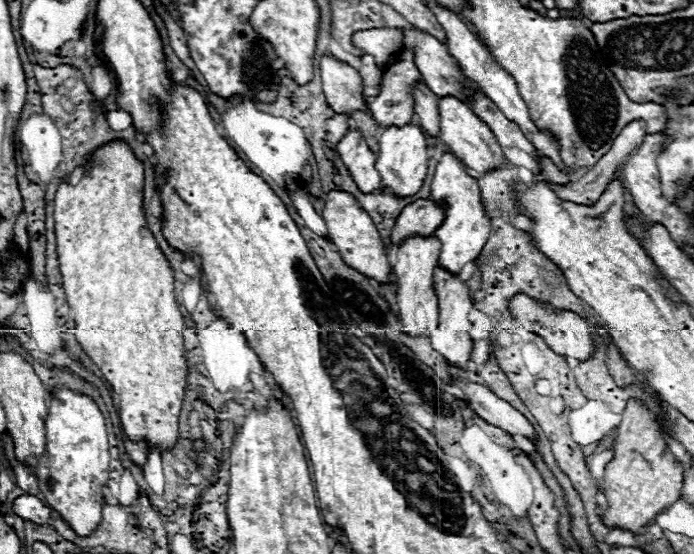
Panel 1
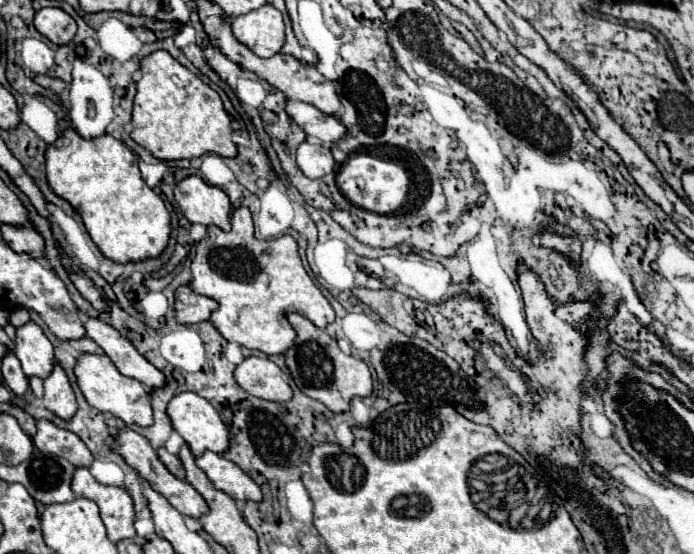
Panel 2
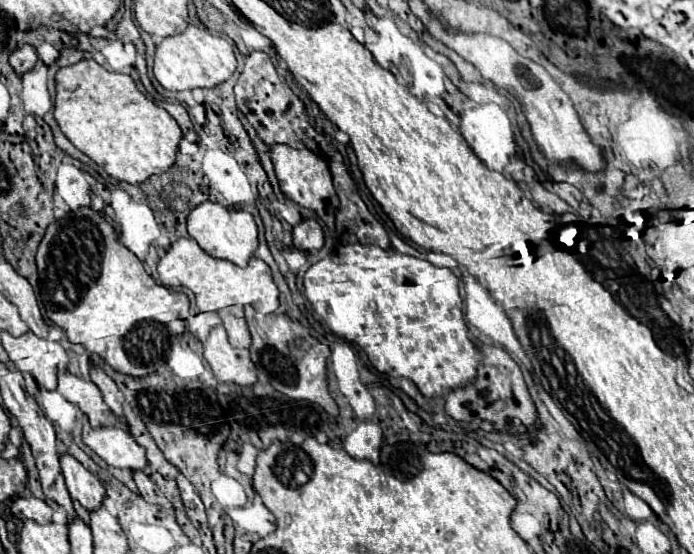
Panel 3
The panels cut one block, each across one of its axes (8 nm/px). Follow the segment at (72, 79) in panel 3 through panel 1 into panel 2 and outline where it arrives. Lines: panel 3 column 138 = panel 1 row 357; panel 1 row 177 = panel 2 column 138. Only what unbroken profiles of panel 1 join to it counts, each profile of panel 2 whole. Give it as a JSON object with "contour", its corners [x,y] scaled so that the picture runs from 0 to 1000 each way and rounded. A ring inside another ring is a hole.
{"contour":[[[239,90],[219,94],[202,112],[205,144],[196,148],[190,202],[190,253],[228,289],[282,285],[300,274],[340,285],[343,267],[331,253],[334,227],[311,162],[251,108]]]}

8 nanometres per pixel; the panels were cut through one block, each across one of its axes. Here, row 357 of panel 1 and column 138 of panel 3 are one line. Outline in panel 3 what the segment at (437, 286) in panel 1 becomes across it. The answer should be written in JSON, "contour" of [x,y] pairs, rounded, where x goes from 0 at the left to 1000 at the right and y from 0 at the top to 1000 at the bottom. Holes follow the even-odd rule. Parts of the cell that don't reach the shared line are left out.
{"contour":[[[121,758],[118,794],[156,841],[187,848],[213,845],[210,809],[205,809],[182,773],[133,773],[127,758]]]}

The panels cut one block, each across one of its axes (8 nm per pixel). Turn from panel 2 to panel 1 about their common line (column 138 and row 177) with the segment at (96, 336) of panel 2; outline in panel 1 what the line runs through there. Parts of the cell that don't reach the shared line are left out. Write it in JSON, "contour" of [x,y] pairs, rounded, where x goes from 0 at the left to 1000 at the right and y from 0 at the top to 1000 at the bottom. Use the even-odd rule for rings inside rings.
{"contour":[[[504,235],[487,260],[487,274],[510,329],[524,350],[545,347],[550,336],[548,310],[542,307],[542,278],[530,267],[519,235]]]}

